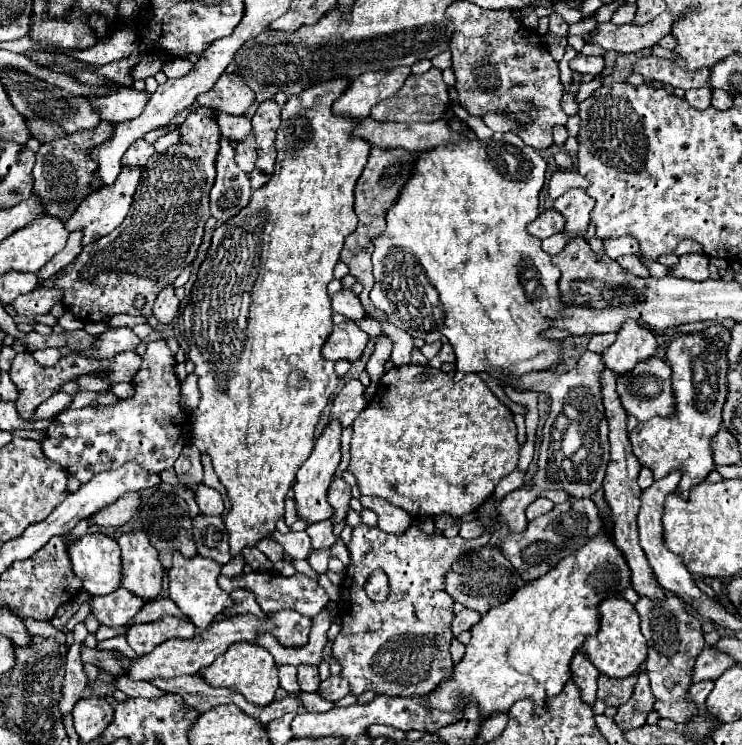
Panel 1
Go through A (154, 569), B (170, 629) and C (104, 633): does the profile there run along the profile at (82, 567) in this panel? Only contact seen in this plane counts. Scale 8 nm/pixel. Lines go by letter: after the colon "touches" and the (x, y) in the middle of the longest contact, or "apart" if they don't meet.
A: touches (121, 560)
B: apart
C: apart

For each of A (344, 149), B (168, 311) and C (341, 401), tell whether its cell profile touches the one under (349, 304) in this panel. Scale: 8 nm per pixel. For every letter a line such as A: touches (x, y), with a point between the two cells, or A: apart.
A: touches (331, 305)
B: apart
C: apart

